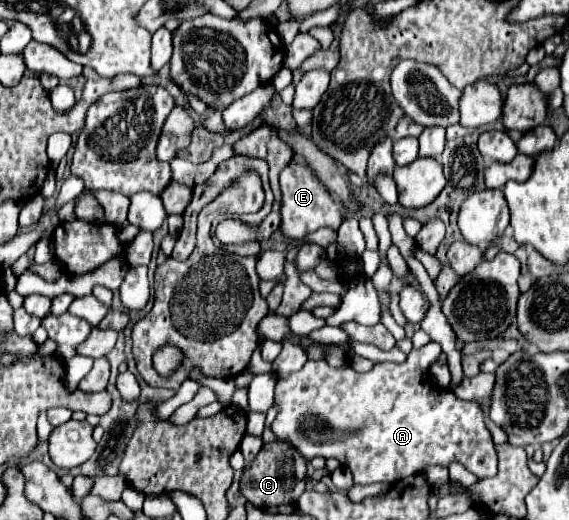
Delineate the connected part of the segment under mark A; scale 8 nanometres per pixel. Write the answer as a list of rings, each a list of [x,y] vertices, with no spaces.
[[[429,343],[419,351],[413,349],[405,363],[377,363],[369,373],[355,373],[351,367],[333,369],[325,365],[325,361],[309,359],[301,371],[293,373],[289,379],[277,381],[275,403],[281,407],[281,411],[271,423],[271,429],[279,441],[289,443],[307,459],[317,455],[325,459],[339,459],[341,465],[351,469],[357,485],[391,485],[409,475],[417,475],[431,465],[449,467],[453,461],[465,465],[465,469],[479,479],[493,477],[497,475],[497,451],[479,403],[459,399],[449,389],[443,389],[431,381],[429,367],[439,359],[439,355],[441,345]]]

